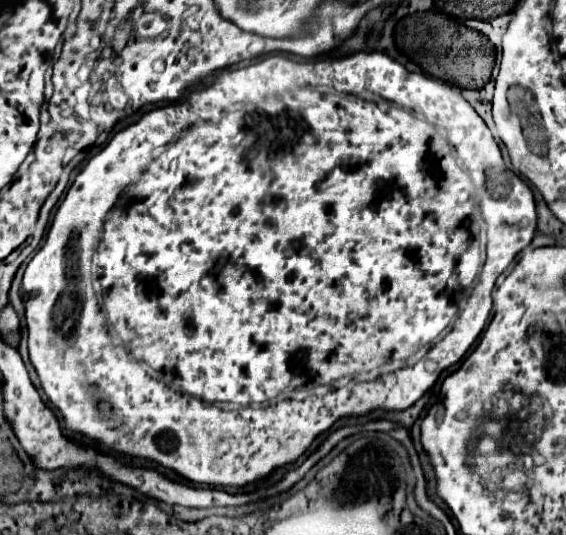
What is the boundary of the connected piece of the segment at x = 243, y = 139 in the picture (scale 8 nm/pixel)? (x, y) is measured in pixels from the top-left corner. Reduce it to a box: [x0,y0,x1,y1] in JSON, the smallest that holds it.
[23,51,537,485]

